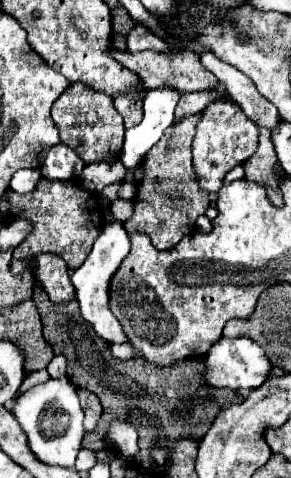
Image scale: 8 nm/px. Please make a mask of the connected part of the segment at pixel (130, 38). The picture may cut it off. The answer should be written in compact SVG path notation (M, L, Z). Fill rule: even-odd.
M135 23L135 27L127 35L127 49L129 51L171 51L165 47L165 41L161 41L149 27L143 23Z

